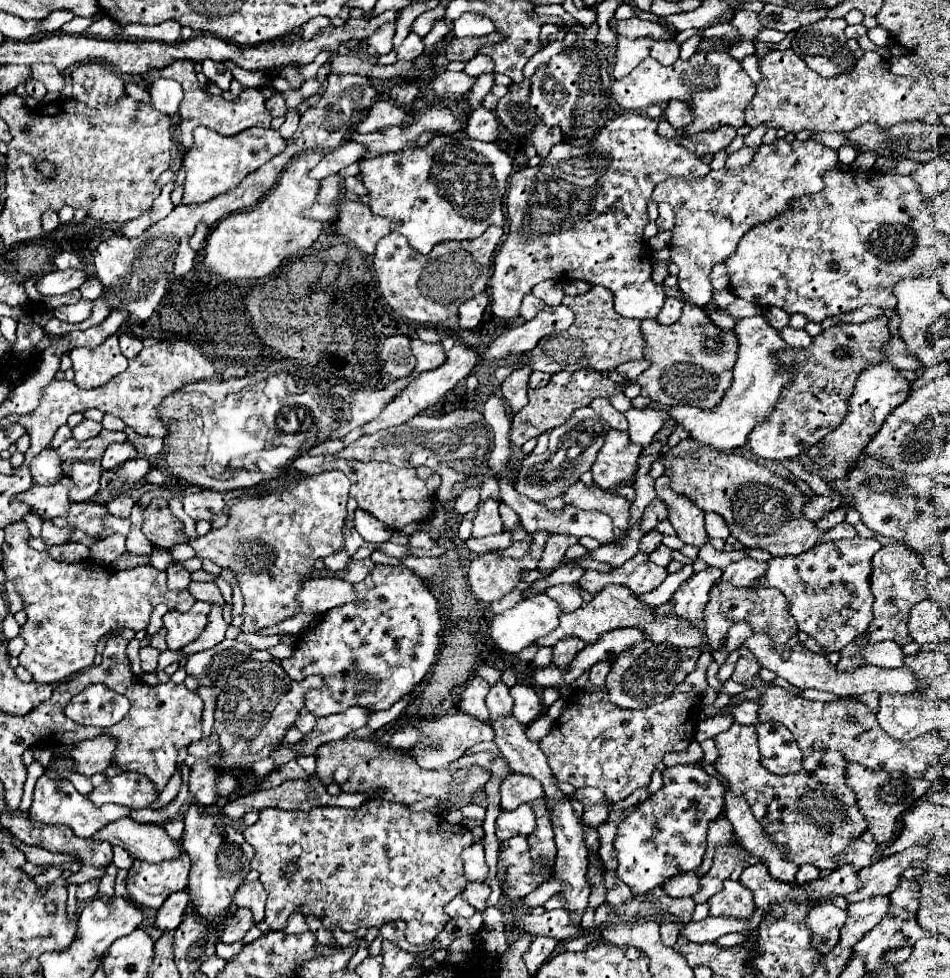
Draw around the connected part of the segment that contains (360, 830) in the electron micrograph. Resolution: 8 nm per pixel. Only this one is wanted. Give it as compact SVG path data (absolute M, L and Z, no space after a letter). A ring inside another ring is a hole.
M374 798L370 802L366 802L362 808L356 808L356 810L350 810L350 808L332 808L332 806L314 806L312 810L304 812L304 810L294 810L294 812L288 812L288 810L280 810L280 808L266 808L260 812L260 818L254 826L248 826L244 830L244 838L248 840L248 844L256 850L250 866L254 870L260 872L260 882L264 884L266 892L268 892L268 902L266 902L266 918L264 922L268 924L268 928L272 932L276 930L282 930L286 926L286 920L288 916L296 910L296 912L302 912L304 916L312 914L312 916L318 916L324 924L324 928L332 930L332 928L342 928L346 932L352 932L356 928L380 928L382 924L386 922L392 922L392 920L404 920L406 922L406 940L410 944L430 944L446 926L448 922L448 916L444 914L444 906L464 890L466 886L466 878L464 878L464 866L462 866L462 860L460 860L460 852L468 846L474 844L474 838L472 834L464 828L464 826L458 826L458 824L448 824L446 820L442 820L438 814L430 814L430 812L418 812L418 814L412 814L408 810L408 806L404 804L396 804L396 802L388 802L384 798Z

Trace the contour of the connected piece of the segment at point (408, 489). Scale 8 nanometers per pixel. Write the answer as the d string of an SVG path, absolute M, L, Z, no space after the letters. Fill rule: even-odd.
M304 454L296 458L296 471L303 475L311 476L330 470L342 470L351 481L350 496L358 502L358 506L374 514L390 530L398 530L398 526L406 526L410 522L424 522L432 516L432 510L434 510L432 494L428 492L424 482L416 476L414 468L398 468L387 462L350 462L350 460L340 460L334 456Z

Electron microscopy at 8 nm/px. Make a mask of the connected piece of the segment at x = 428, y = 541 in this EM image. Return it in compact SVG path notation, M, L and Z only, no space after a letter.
M416 530L410 536L410 546L416 546L416 548L432 548L432 546L436 546L436 542L430 538L430 534L426 530Z

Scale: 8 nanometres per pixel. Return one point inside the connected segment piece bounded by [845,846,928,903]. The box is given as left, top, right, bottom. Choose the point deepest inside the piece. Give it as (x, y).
(882, 877)

